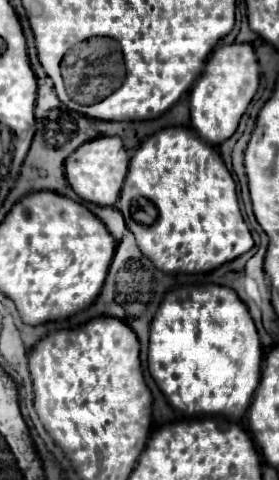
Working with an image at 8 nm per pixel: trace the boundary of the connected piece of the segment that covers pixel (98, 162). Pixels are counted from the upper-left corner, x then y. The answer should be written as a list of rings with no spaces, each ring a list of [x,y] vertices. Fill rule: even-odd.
[[[98,137],[94,141],[88,141],[80,145],[66,159],[66,179],[70,187],[80,199],[96,205],[114,205],[118,201],[126,169],[128,169],[128,153],[120,137]]]

